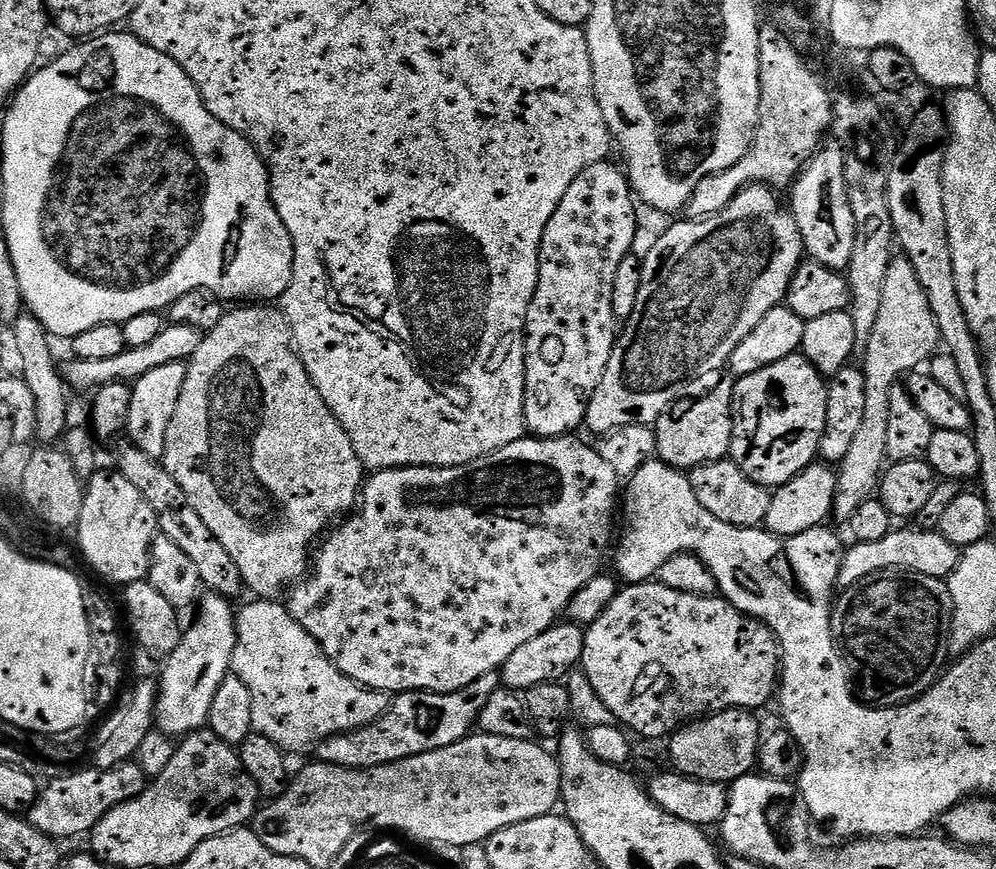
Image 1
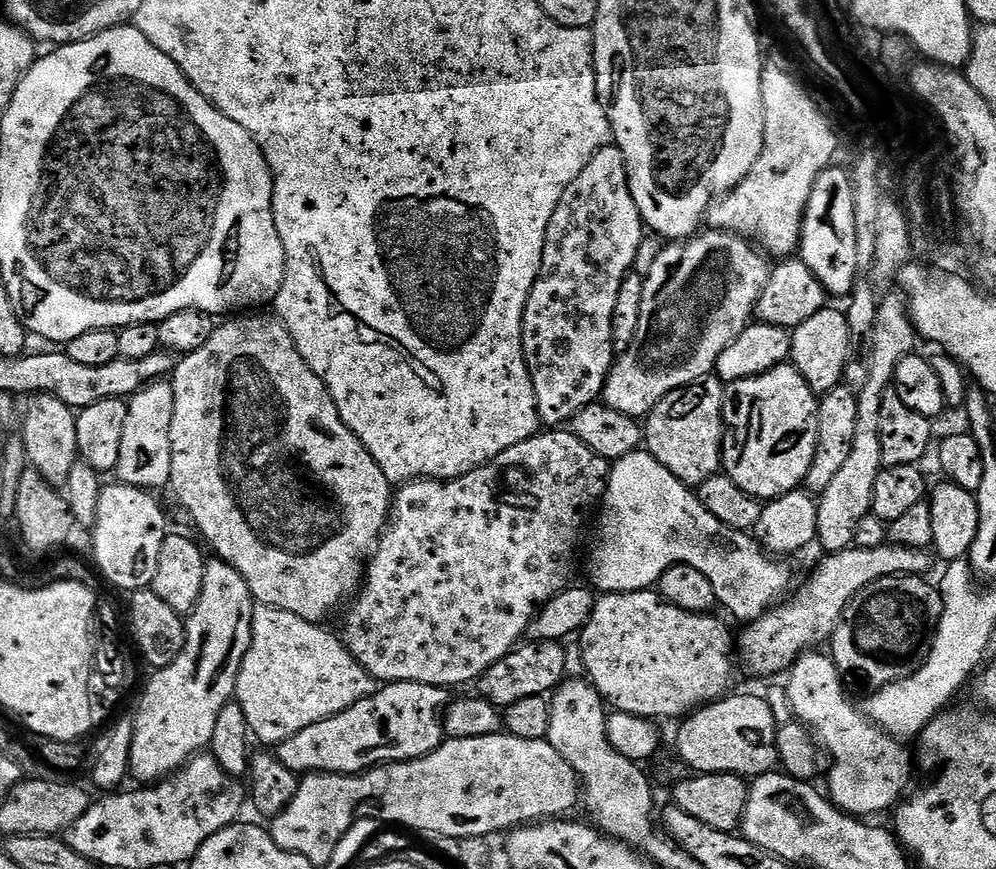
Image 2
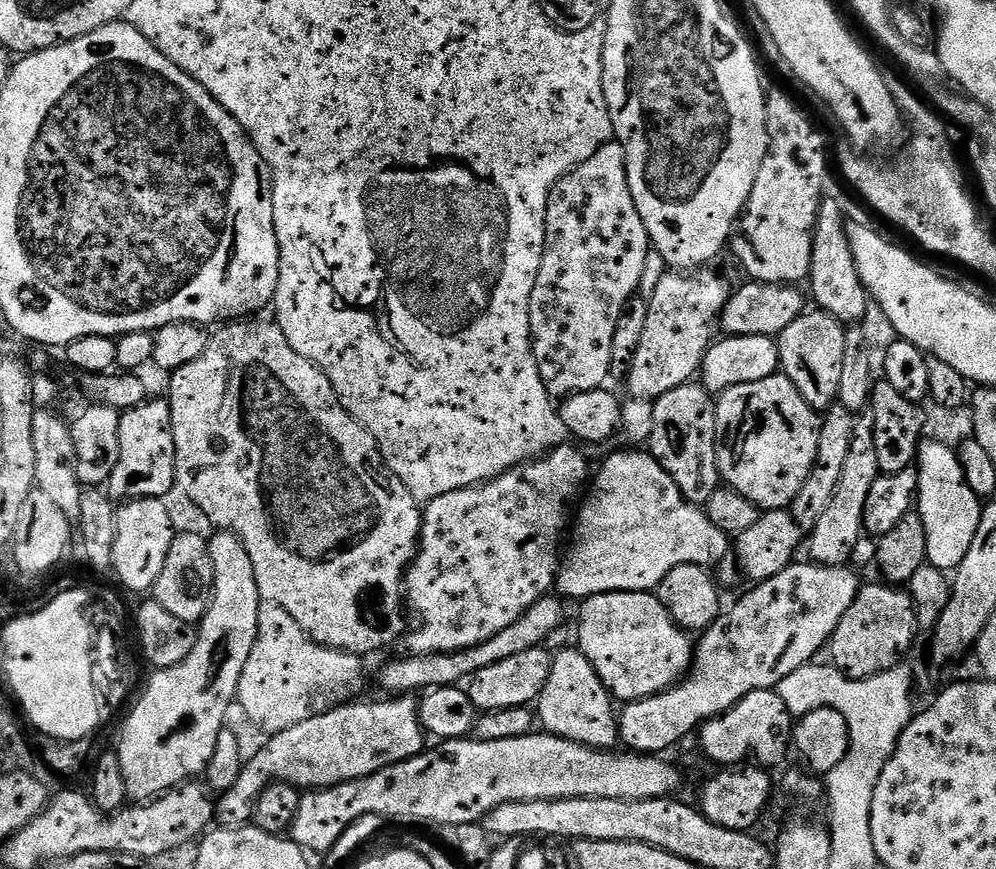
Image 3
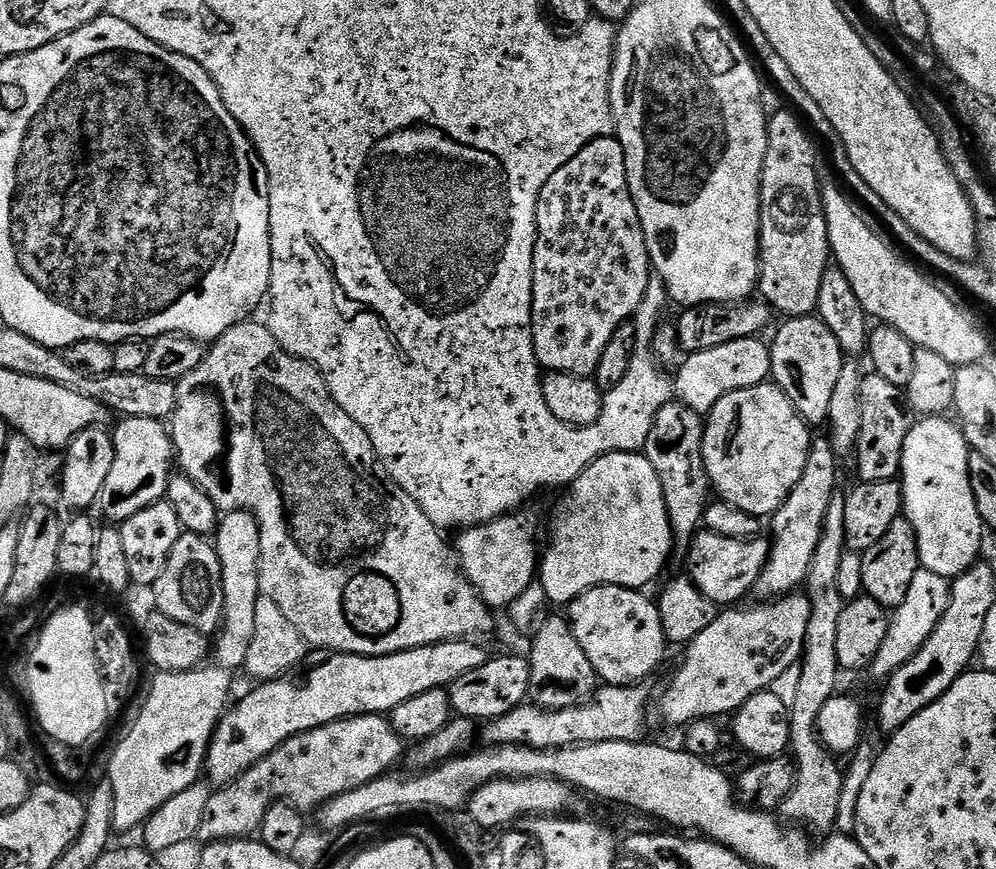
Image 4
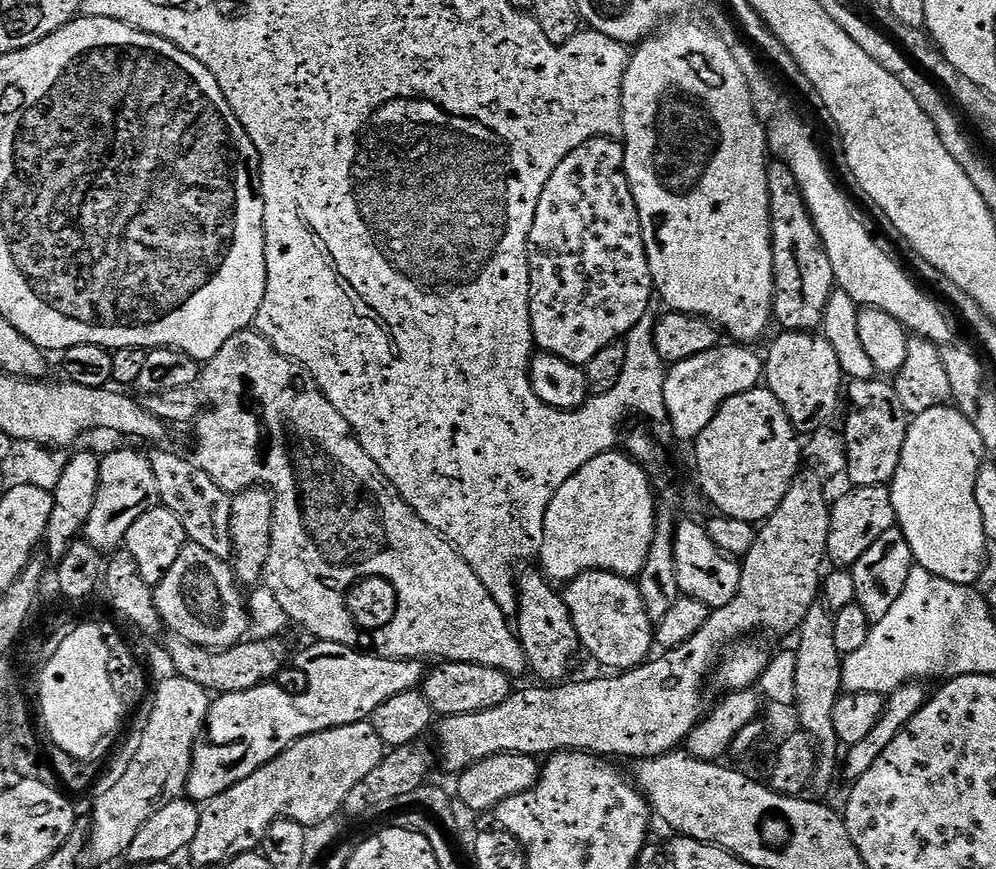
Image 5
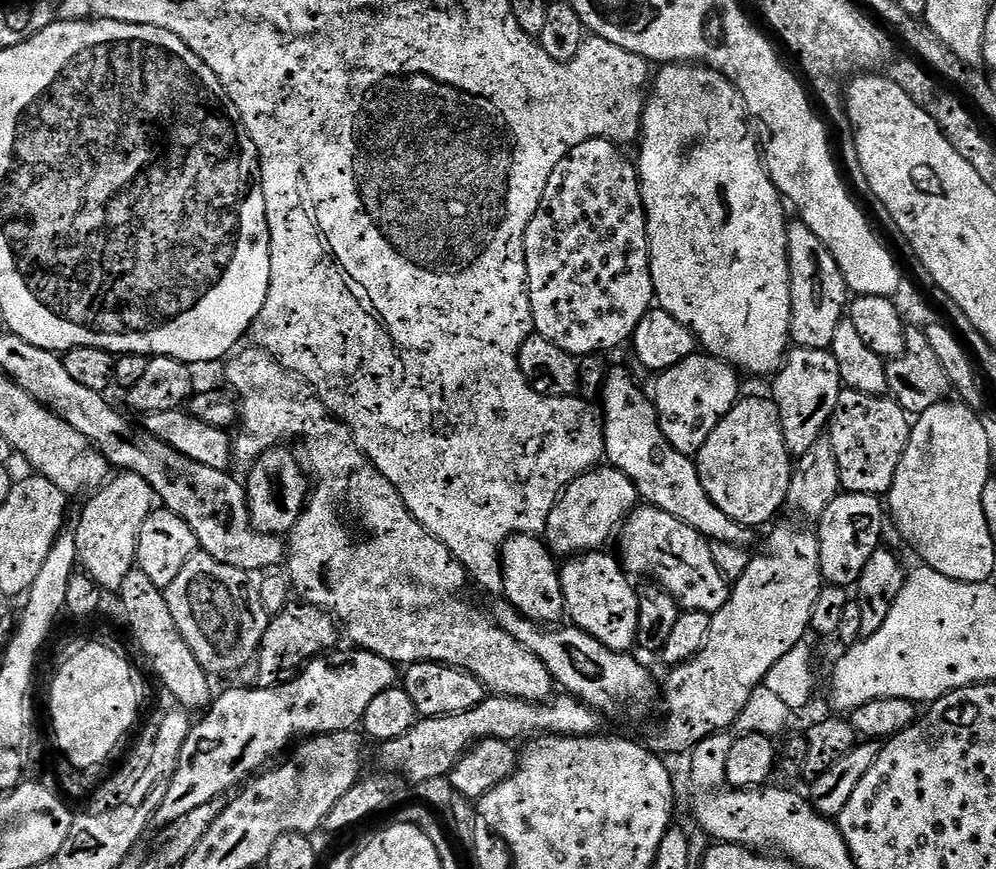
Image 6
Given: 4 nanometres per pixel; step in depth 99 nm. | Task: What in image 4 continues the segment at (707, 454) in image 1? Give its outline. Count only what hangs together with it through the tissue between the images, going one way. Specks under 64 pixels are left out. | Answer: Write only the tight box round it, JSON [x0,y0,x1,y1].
[642,402,710,558]

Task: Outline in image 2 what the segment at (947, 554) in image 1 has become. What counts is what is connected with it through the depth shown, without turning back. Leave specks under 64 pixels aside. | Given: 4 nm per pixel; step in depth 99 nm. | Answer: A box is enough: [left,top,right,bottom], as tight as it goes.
[738,543,933,676]

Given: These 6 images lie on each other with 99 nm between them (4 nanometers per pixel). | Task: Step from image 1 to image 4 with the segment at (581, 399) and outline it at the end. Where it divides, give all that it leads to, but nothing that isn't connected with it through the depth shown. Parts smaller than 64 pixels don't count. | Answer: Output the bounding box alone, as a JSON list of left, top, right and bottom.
[532,135,653,377]

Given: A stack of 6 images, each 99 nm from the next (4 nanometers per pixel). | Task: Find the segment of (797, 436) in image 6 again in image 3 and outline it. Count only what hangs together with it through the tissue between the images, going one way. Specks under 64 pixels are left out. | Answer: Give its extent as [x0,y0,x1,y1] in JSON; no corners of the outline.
[778,310,846,410]

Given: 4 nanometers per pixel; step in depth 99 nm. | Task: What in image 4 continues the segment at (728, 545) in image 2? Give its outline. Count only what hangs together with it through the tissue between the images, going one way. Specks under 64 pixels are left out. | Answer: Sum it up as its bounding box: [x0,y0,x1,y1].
[538,452,672,606]

